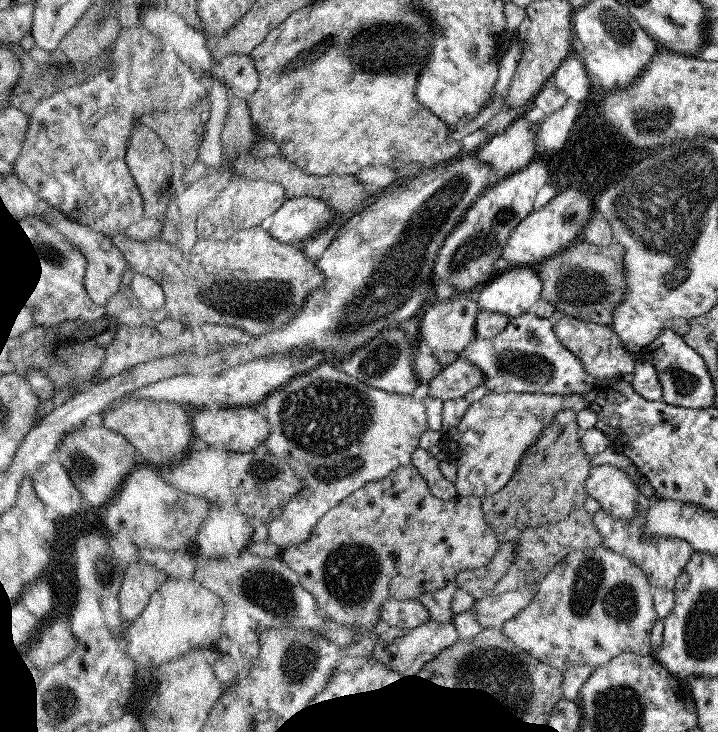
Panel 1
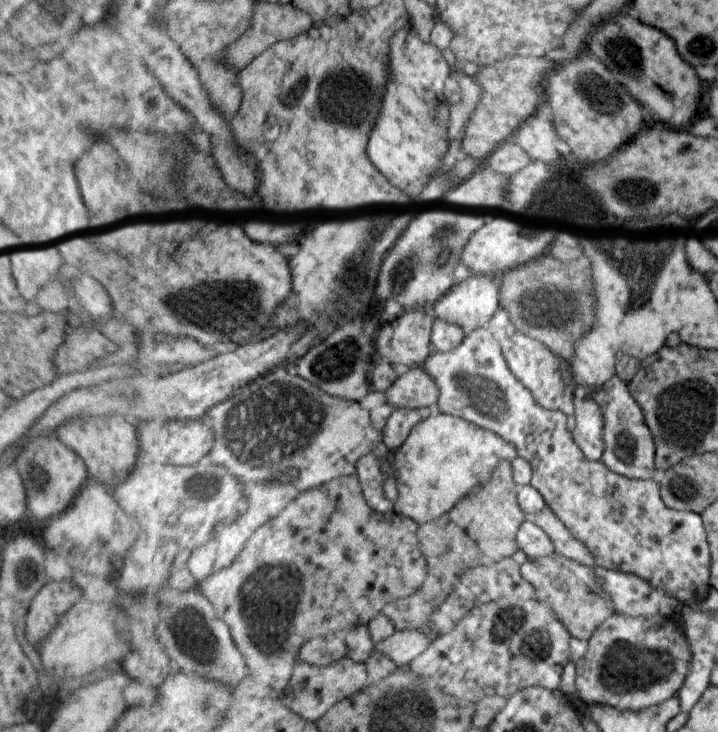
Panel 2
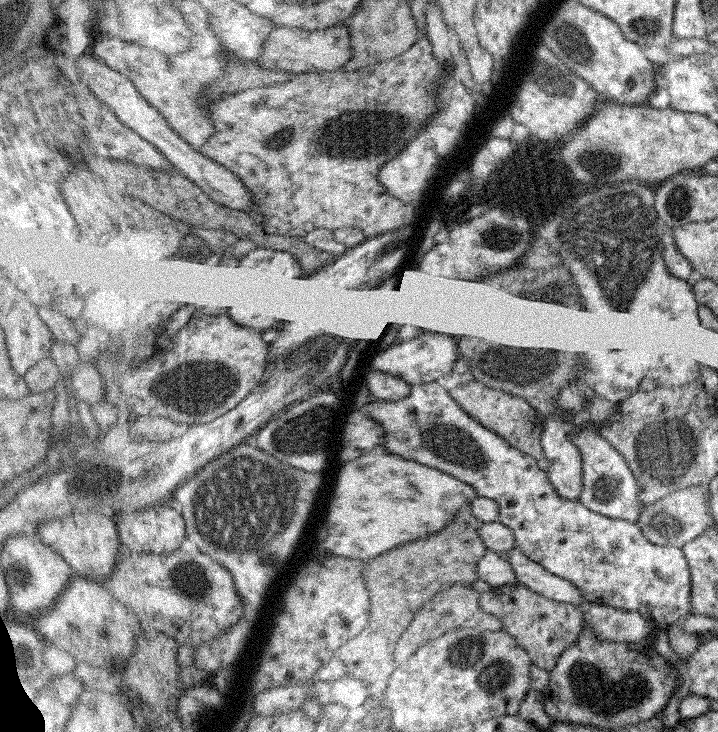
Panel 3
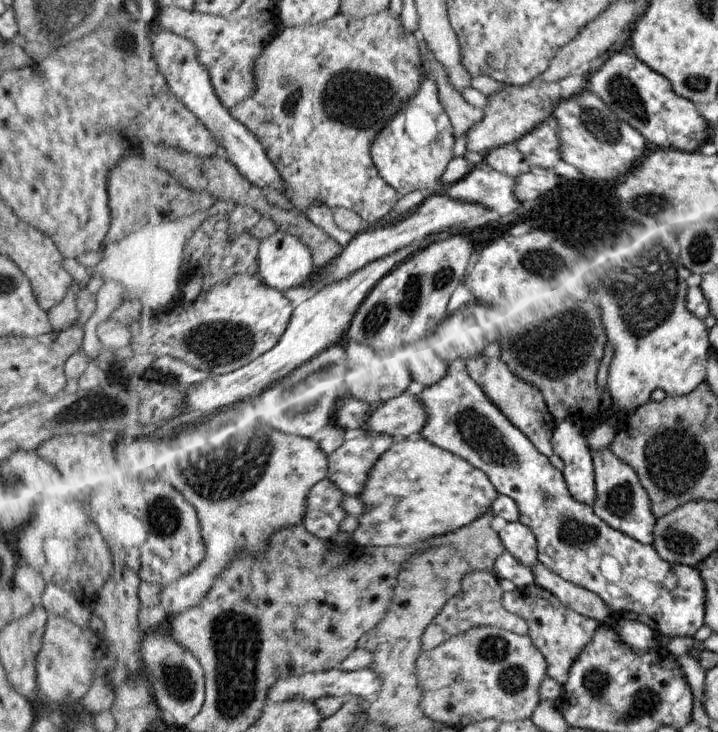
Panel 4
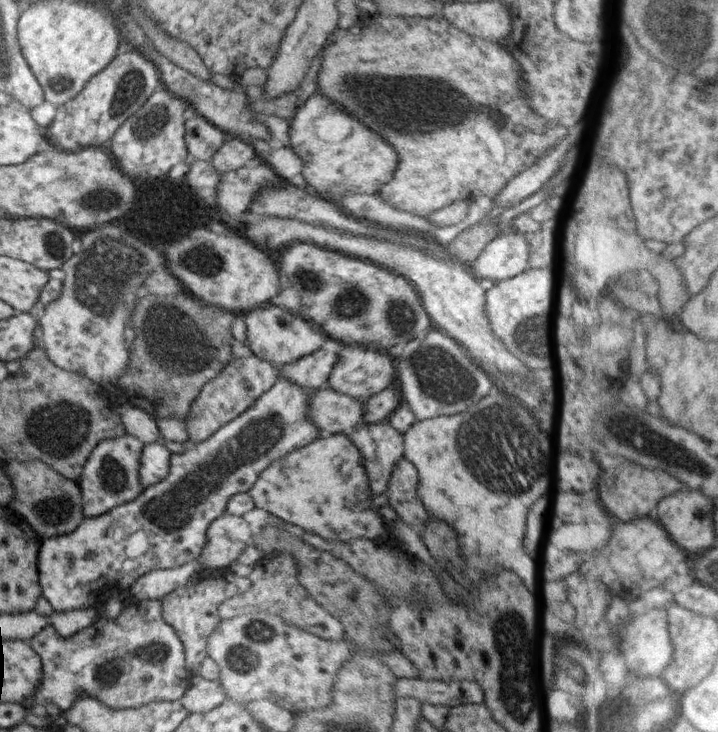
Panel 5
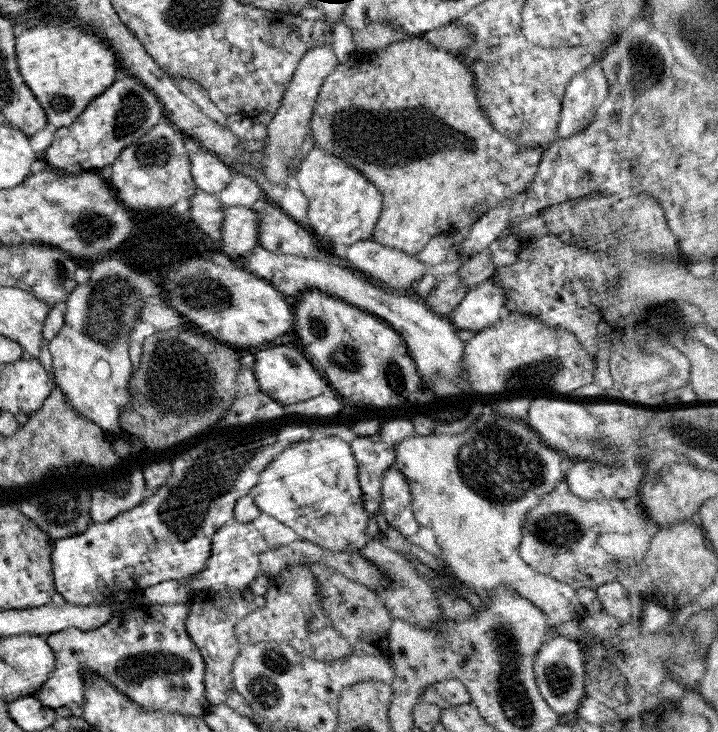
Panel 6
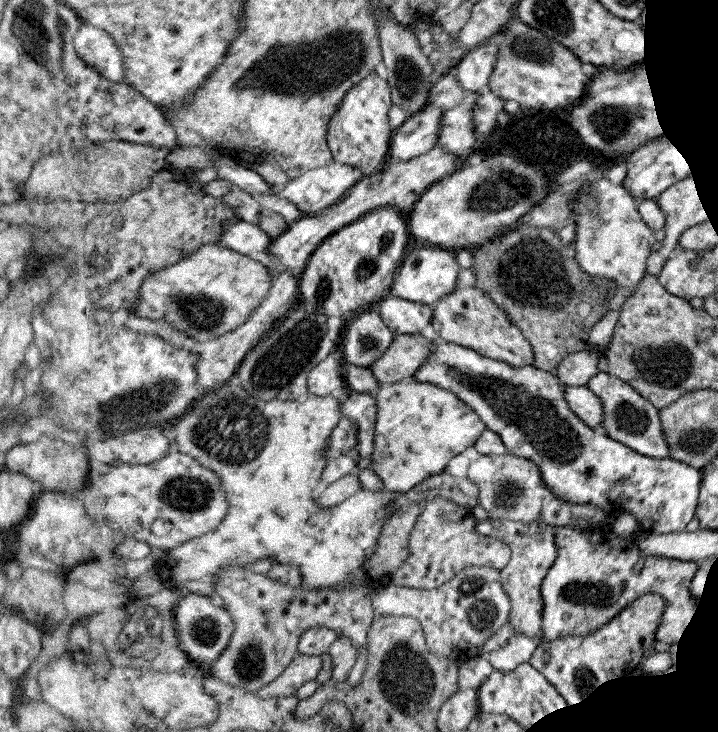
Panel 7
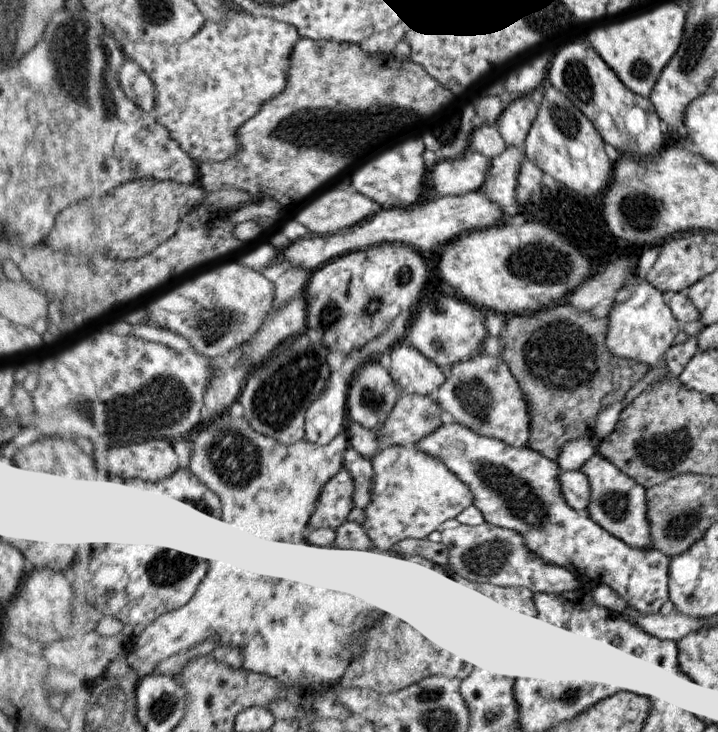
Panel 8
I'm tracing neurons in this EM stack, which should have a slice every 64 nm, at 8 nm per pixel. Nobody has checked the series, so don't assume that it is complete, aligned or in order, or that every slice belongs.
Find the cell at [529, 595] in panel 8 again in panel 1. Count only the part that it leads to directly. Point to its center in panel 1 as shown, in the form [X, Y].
[662, 564]

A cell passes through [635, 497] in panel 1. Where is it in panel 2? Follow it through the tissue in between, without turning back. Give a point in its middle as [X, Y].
[535, 542]

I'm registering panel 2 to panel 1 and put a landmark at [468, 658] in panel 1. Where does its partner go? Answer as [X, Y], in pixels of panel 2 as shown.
[382, 694]

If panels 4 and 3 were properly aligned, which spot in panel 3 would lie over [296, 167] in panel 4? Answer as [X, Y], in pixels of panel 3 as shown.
[285, 197]

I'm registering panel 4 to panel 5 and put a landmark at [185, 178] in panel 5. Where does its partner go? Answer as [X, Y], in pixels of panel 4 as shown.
[565, 181]

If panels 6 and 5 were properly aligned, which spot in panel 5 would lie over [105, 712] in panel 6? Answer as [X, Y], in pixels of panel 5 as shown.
[84, 710]

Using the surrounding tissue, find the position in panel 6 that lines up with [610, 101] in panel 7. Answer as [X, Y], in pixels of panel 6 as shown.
[85, 207]

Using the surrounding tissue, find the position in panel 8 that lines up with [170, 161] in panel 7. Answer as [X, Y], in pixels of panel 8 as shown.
[194, 205]

